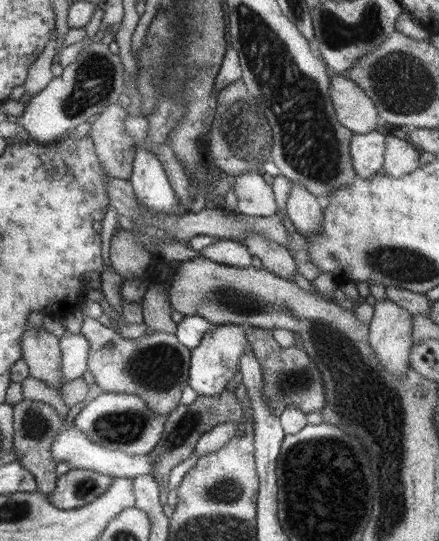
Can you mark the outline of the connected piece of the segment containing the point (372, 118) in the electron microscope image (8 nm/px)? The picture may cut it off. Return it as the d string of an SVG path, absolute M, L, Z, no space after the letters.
M336 74L331 79L331 95L338 121L354 134L374 131L382 121L378 108L351 79Z

